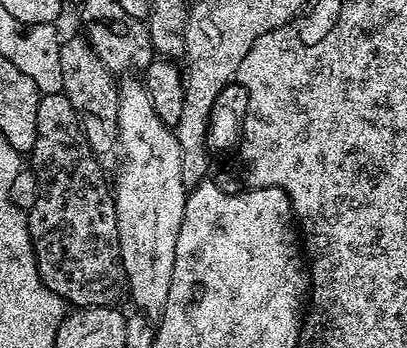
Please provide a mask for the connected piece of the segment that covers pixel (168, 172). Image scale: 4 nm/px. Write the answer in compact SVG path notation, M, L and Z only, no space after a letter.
M126 77L117 84L118 89L118 147L122 151L122 164L118 167L118 176L112 179L112 194L114 196L114 208L116 209L116 217L118 218L118 236L120 237L120 257L124 265L124 273L126 274L126 291L128 299L135 303L137 310L145 315L151 321L161 319L164 313L164 305L168 305L168 288L172 286L172 269L176 261L176 237L180 237L180 225L184 221L184 209L186 208L186 196L188 188L182 184L182 174L180 173L180 145L176 141L173 130L167 127L166 123L160 119L153 108L152 101L146 92L146 87L141 78L130 79L134 77Z

